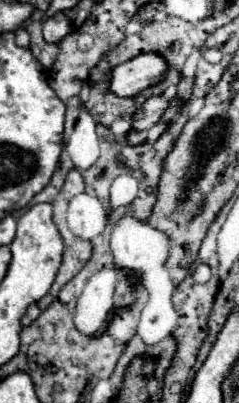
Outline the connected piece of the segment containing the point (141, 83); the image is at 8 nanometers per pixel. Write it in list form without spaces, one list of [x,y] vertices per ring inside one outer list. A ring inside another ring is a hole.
[[[140,54],[112,68],[108,90],[118,98],[138,96],[146,88],[164,82],[168,68],[166,58],[158,58],[158,54]]]

